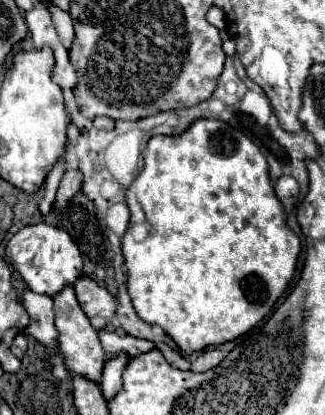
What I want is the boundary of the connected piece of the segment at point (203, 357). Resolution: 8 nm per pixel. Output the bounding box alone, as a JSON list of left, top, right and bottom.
[191,348,225,372]

